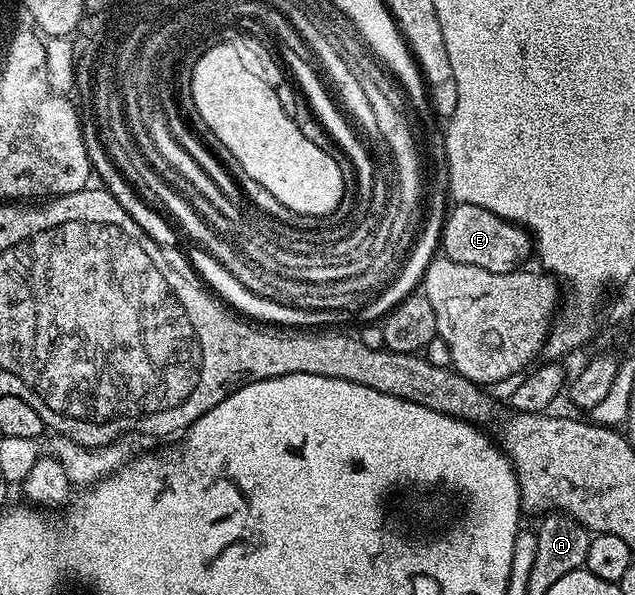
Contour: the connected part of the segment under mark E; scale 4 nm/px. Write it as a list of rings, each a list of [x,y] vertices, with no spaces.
[[[454,203],[452,207],[445,213],[439,245],[448,260],[463,262],[463,266],[479,266],[491,270],[491,274],[507,274],[518,271],[524,265],[521,263],[534,255],[535,245],[528,228],[505,220],[483,206]]]

